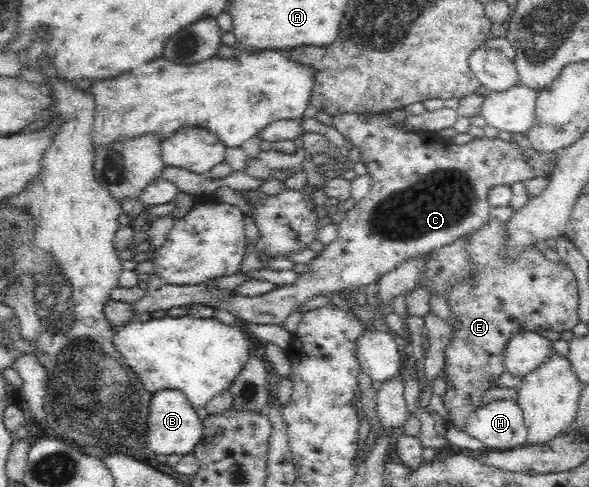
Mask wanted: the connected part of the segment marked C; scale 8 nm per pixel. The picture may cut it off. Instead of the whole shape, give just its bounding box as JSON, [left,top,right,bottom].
[127,110,535,324]

